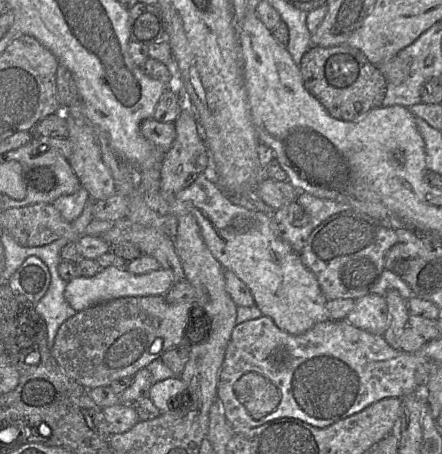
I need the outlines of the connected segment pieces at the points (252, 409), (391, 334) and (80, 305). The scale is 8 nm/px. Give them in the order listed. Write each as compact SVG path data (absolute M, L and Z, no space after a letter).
M254 372L242 375L234 384L234 392L255 420L274 411L281 399L278 388L270 380Z
M395 289L386 291L384 298L388 310L388 326L383 338L392 348L400 349L400 338L404 328L408 326L407 300Z
M105 267L101 268L94 276L79 276L67 282L64 298L75 311L79 312L94 305L122 297L165 295L173 283L172 273L163 268L146 274L133 274L126 267Z

